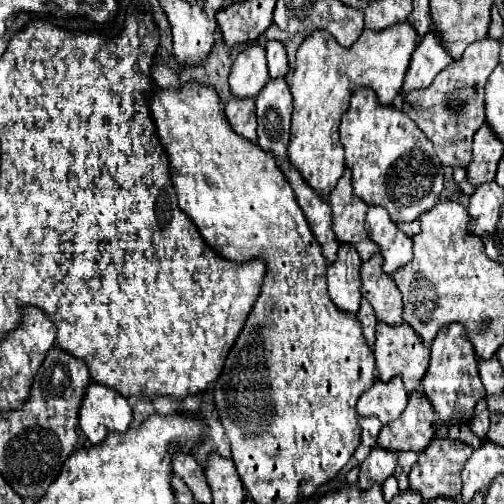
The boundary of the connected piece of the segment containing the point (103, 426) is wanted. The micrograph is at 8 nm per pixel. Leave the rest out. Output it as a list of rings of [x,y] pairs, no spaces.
[[[105,384],[87,386],[79,408],[79,426],[91,444],[99,444],[107,432],[125,432],[133,420],[129,402]]]

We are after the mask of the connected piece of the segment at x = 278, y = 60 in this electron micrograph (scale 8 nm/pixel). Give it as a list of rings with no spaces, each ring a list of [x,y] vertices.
[[[267,42],[267,64],[269,64],[269,76],[271,78],[285,78],[289,72],[287,54],[281,42]]]

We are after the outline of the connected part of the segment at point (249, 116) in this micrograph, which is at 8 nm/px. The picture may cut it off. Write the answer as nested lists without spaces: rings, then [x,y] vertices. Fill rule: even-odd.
[[[231,98],[225,106],[225,116],[227,116],[231,128],[239,136],[255,142],[257,116],[255,116],[255,100],[253,98]]]

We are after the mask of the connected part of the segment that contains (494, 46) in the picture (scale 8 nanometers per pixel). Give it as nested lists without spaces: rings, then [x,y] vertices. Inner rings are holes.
[[[483,38],[473,42],[459,60],[451,66],[443,68],[435,76],[429,88],[425,90],[411,90],[403,96],[401,110],[415,120],[415,124],[427,134],[427,138],[435,144],[435,152],[443,166],[451,168],[467,168],[471,162],[471,148],[473,148],[473,134],[485,122],[485,82],[493,68],[499,64],[499,40]]]

